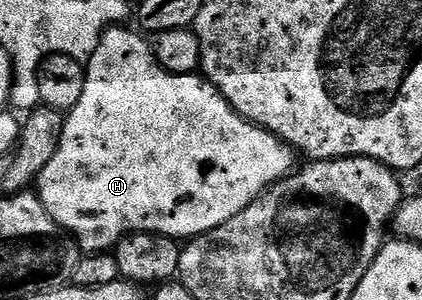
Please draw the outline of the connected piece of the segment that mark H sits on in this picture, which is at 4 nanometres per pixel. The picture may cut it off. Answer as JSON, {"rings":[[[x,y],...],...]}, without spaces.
{"rings":[[[111,27],[102,34],[102,38],[96,43],[96,51],[92,51],[90,60],[84,65],[86,70],[84,95],[80,95],[80,103],[76,103],[76,107],[65,114],[66,122],[60,139],[60,147],[56,151],[52,163],[48,163],[48,167],[44,167],[44,171],[36,182],[38,198],[44,203],[48,215],[52,215],[52,219],[56,219],[56,223],[61,229],[65,229],[86,253],[113,250],[118,242],[130,233],[159,233],[175,239],[198,237],[201,233],[207,233],[220,227],[220,223],[228,223],[228,219],[232,219],[232,215],[240,215],[240,211],[244,211],[244,207],[253,203],[271,185],[289,177],[295,168],[295,150],[285,145],[279,137],[272,135],[266,129],[262,129],[250,121],[245,121],[231,107],[228,99],[224,99],[224,95],[220,95],[217,87],[211,81],[207,81],[205,77],[192,73],[170,73],[155,61],[151,42],[141,32],[135,31],[133,28],[131,28],[132,30],[126,28]]]}

